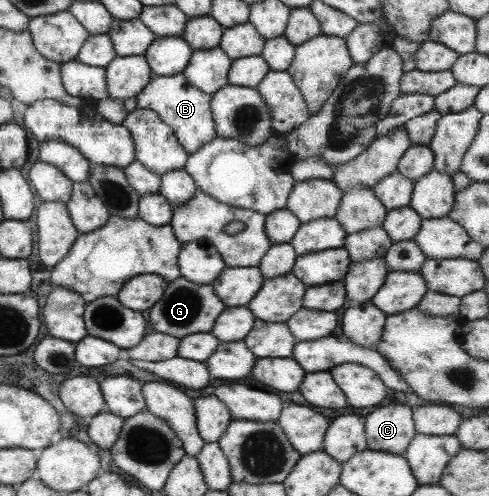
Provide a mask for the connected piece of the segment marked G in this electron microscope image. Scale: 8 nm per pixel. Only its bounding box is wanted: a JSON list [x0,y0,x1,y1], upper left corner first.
[147,276,226,338]

